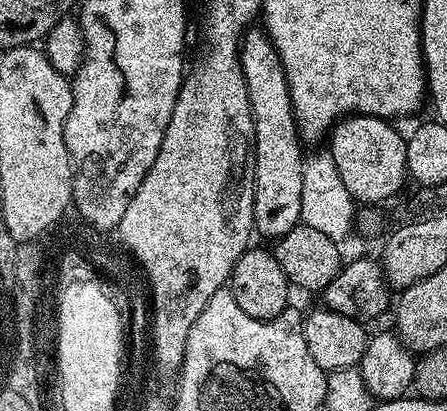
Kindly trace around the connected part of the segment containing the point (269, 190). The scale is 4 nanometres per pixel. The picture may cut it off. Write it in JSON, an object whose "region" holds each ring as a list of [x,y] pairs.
{"region":[[[250,27],[242,34],[238,58],[244,71],[244,83],[248,87],[248,99],[254,120],[252,138],[254,220],[252,225],[264,236],[277,239],[288,235],[288,231],[292,231],[292,227],[299,225],[302,219],[300,194],[304,180],[302,174],[304,145],[298,135],[298,125],[294,121],[294,108],[282,60],[276,47],[261,28]]]}

